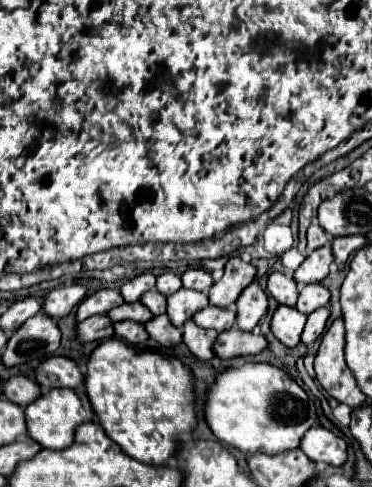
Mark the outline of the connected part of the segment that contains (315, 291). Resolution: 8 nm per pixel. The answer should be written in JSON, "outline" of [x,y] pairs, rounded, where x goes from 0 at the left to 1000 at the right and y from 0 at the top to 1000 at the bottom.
{"outline":[[[841,581],[841,585],[820,585],[809,589],[809,602],[804,602],[804,618],[798,618],[798,634],[820,647],[831,647],[836,639],[858,634],[858,630],[874,630],[884,626],[884,614],[890,614],[890,602],[879,589],[868,589],[863,581]]]}

